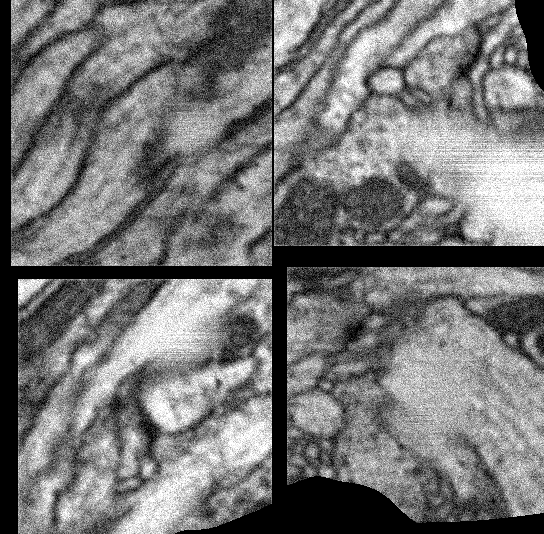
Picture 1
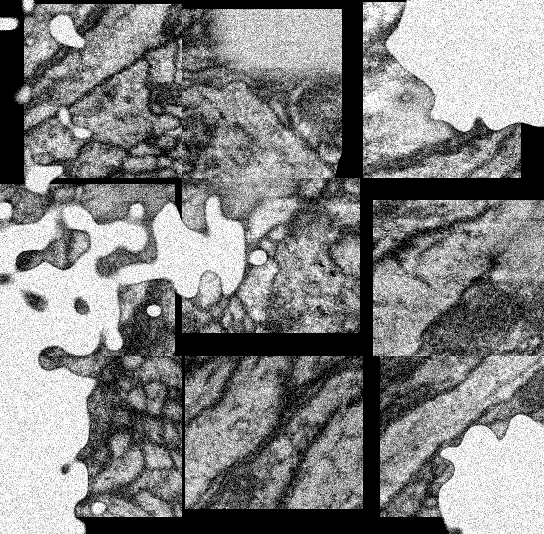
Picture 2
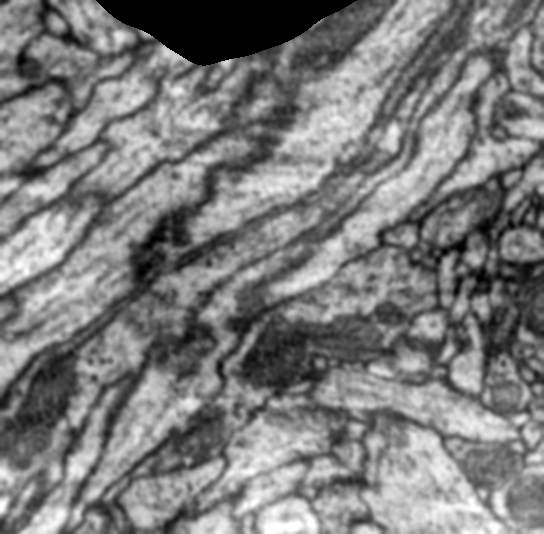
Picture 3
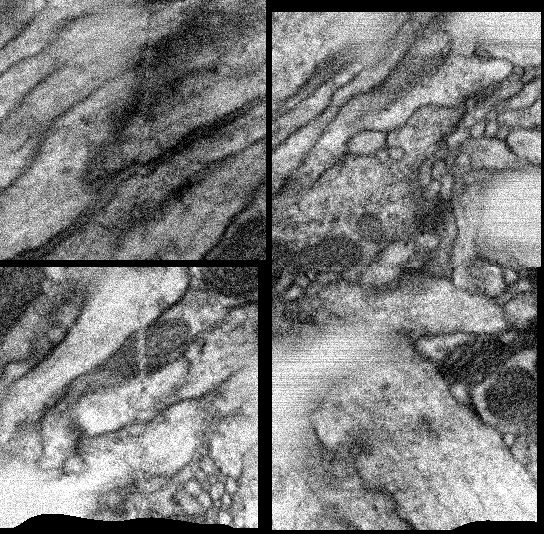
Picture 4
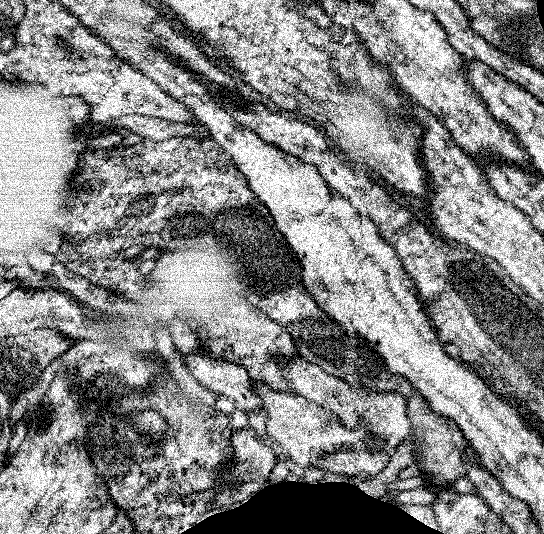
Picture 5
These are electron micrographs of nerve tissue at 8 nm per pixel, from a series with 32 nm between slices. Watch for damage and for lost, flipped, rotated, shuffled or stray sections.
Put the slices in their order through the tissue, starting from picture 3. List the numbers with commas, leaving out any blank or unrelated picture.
3, 1, 4, 2, 5

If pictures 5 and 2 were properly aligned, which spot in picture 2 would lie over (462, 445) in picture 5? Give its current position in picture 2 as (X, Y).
(430, 465)

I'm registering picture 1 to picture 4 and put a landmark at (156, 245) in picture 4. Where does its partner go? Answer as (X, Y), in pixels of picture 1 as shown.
(209, 224)

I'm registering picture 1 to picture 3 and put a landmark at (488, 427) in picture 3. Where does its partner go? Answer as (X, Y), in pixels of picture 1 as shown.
(513, 282)

